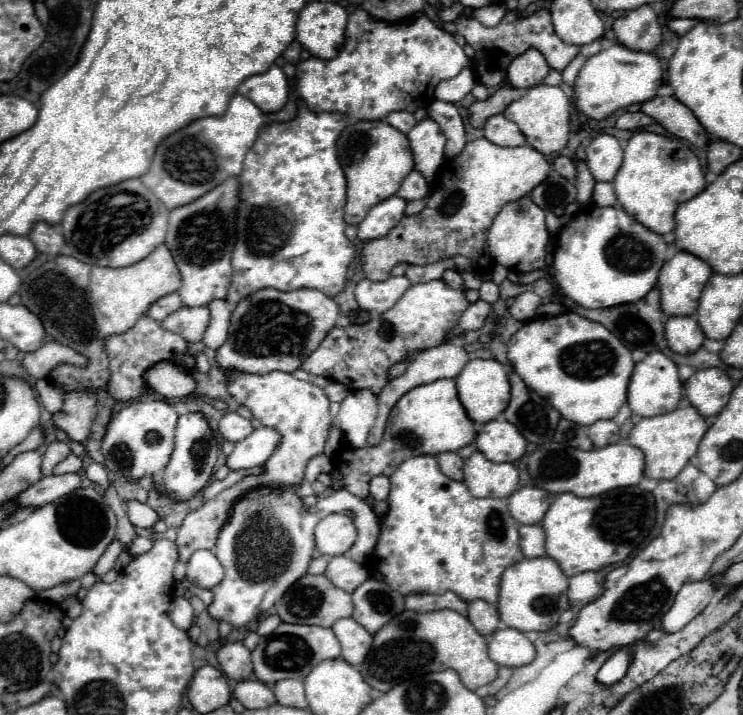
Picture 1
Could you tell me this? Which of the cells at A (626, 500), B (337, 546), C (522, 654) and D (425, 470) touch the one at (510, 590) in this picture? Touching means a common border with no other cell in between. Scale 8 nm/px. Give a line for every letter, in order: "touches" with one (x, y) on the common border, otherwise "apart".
A: touches (556, 562)
B: apart
C: touches (516, 629)
D: touches (511, 565)

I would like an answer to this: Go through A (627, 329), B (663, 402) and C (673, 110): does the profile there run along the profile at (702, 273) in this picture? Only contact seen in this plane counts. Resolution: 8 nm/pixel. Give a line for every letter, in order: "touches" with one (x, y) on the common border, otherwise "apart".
A: touches (659, 302)
B: apart
C: apart

